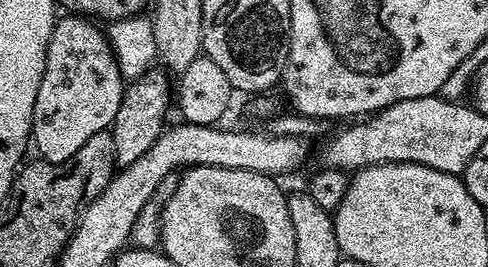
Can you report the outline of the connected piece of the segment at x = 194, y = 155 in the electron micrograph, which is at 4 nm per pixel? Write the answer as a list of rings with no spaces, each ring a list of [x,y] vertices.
[[[186,122],[179,123],[179,126],[168,127],[163,130],[159,140],[152,145],[147,152],[139,156],[134,163],[122,167],[114,176],[114,182],[121,182],[121,222],[129,222],[133,228],[138,223],[139,214],[170,174],[172,168],[184,169],[191,166],[211,166],[225,168],[239,168],[245,171],[255,171],[270,176],[282,176],[287,172],[299,167],[307,158],[308,143],[302,138],[273,136],[268,132],[255,134],[253,132],[233,132],[221,130],[220,127],[191,125]]]

